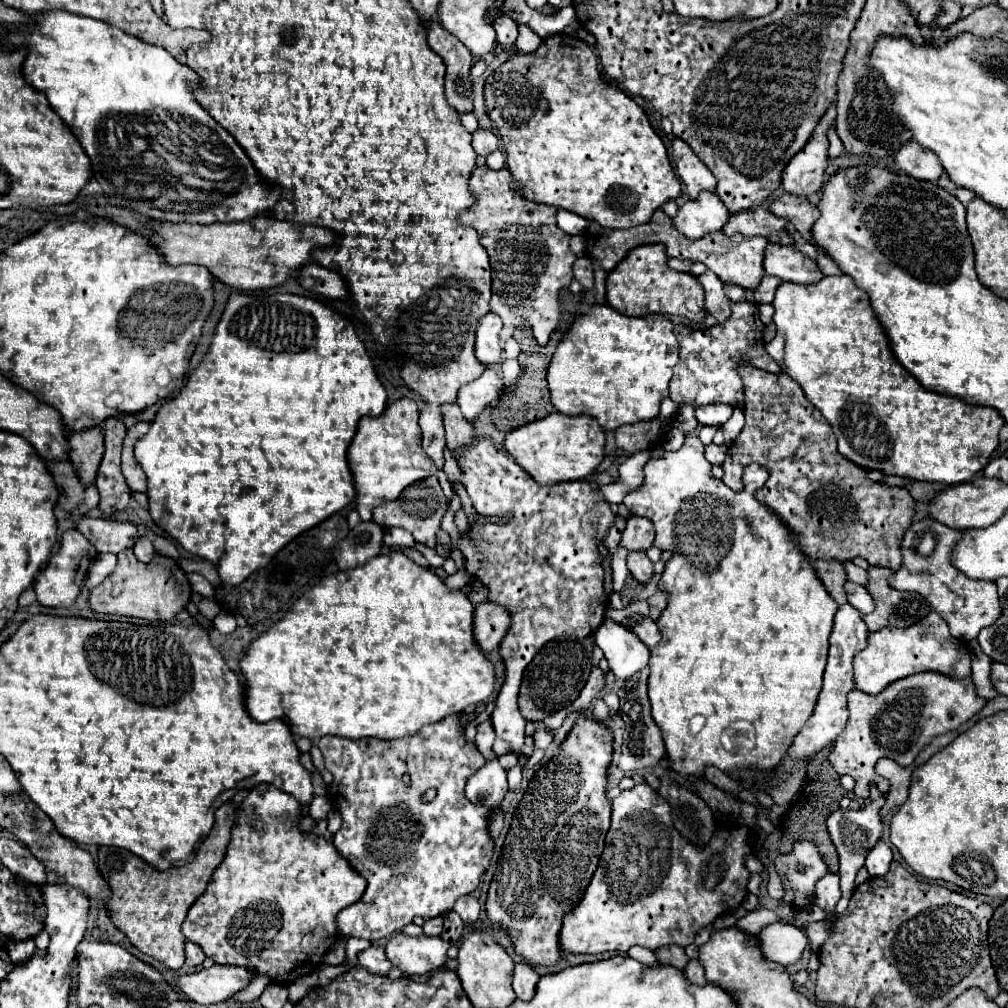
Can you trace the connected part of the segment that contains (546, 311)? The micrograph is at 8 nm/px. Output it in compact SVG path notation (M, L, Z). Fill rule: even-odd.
M487 166L475 168L469 180L475 204L461 212L459 220L477 230L485 246L493 270L493 298L491 312L503 320L507 338L523 326L531 330L539 346L549 342L549 334L559 326L559 290L573 280L571 264L575 254L569 248L571 236L557 226L557 208L531 202L515 188L507 168L493 172Z

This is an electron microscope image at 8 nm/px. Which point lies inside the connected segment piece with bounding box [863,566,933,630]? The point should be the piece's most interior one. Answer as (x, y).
(892, 607)

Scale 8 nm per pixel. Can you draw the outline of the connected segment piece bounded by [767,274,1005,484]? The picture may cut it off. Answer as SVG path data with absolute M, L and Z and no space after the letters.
M823 276L817 284L783 282L775 292L773 308L777 336L767 342L767 352L781 362L785 374L801 384L803 392L823 392L815 396L807 394L807 398L831 424L839 452L847 460L869 470L943 484L969 482L987 464L999 444L1003 416L991 406L973 406L963 398L931 392L903 368L893 368L891 358L881 358L879 324L873 316L869 296L849 276Z

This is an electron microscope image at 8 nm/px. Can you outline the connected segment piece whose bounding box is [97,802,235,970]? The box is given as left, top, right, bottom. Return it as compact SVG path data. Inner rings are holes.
M225 802L215 812L215 826L211 834L201 842L193 862L175 866L169 870L157 870L151 868L143 858L115 846L101 846L97 856L97 866L107 884L113 890L111 904L109 904L109 916L113 924L127 934L133 946L137 946L141 952L161 960L173 970L179 970L185 962L185 936L181 932L181 924L187 916L187 910L191 904L205 892L211 874L215 868L223 862L231 828L235 820L235 806L233 802Z

